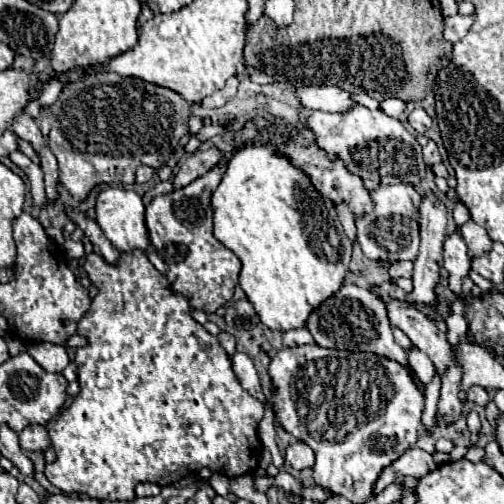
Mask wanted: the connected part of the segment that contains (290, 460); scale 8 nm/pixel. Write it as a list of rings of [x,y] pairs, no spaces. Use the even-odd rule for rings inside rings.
[[[297,442],[297,444],[287,446],[285,460],[295,470],[303,470],[303,468],[313,468],[315,466],[315,454],[305,442]]]

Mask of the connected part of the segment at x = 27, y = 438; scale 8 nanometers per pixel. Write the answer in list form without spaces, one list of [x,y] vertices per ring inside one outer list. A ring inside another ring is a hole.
[[[27,426],[19,436],[23,450],[45,450],[49,446],[49,436],[43,426]]]

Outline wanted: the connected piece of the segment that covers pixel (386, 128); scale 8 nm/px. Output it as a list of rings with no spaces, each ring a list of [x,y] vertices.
[[[355,104],[347,112],[313,112],[307,118],[307,128],[315,134],[315,142],[327,152],[327,158],[339,158],[351,174],[377,180],[379,184],[419,184],[425,176],[425,162],[415,136],[399,120],[389,118],[381,110]]]

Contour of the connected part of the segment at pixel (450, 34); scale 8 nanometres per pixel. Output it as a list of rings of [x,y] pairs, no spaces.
[[[461,14],[447,16],[445,18],[445,32],[443,32],[445,40],[447,42],[461,40],[469,32],[469,28],[473,26],[473,22],[475,22],[475,14],[469,14],[469,16],[461,16]]]

